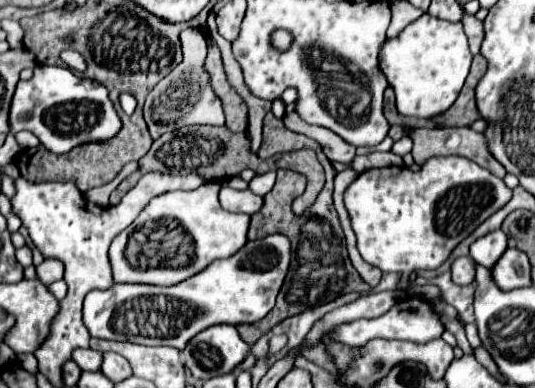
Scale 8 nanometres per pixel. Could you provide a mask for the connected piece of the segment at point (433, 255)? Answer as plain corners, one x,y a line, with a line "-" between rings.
462,155
432,157
420,171
368,169
344,193
362,259
380,271
394,273
438,269
458,243
510,199
512,191
502,179

